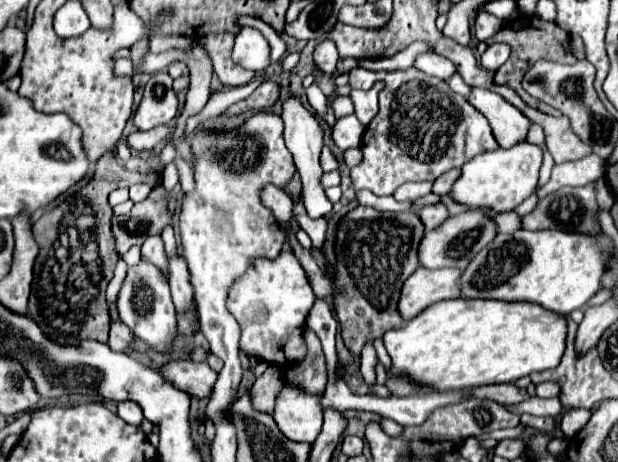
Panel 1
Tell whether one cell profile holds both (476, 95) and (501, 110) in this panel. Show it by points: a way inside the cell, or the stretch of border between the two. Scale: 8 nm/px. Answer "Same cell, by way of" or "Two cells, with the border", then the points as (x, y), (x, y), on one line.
Same cell, by way of (490, 108)

